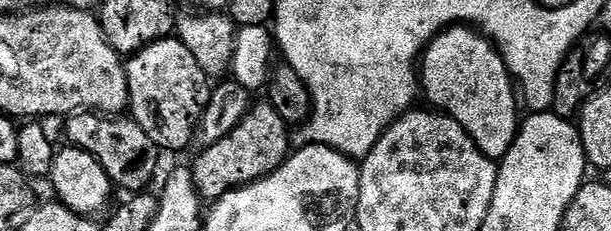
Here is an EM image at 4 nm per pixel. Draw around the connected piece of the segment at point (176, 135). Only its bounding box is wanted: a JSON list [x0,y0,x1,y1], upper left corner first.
[125,37,213,152]

